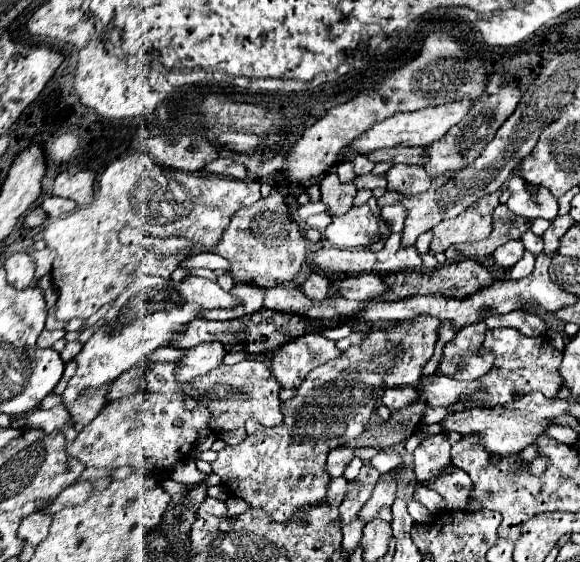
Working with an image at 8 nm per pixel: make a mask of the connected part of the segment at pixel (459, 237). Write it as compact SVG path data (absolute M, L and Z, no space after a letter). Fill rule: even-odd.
M501 190L481 198L475 202L469 210L459 214L457 218L443 220L433 228L433 252L445 252L449 246L459 242L471 242L471 240L483 240L491 234L491 214L499 206Z

